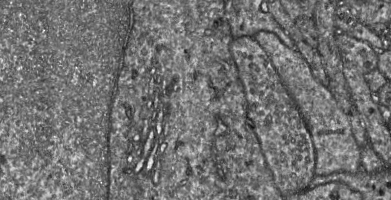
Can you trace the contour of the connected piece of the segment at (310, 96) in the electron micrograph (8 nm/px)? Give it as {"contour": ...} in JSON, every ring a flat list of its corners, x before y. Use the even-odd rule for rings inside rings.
{"contour":[[260,31,253,37,269,55,283,85,295,101,307,125,316,153,315,174,360,171,361,147,356,142,348,116,340,108,331,91,315,78,303,56,296,49,286,46,276,34]]}

